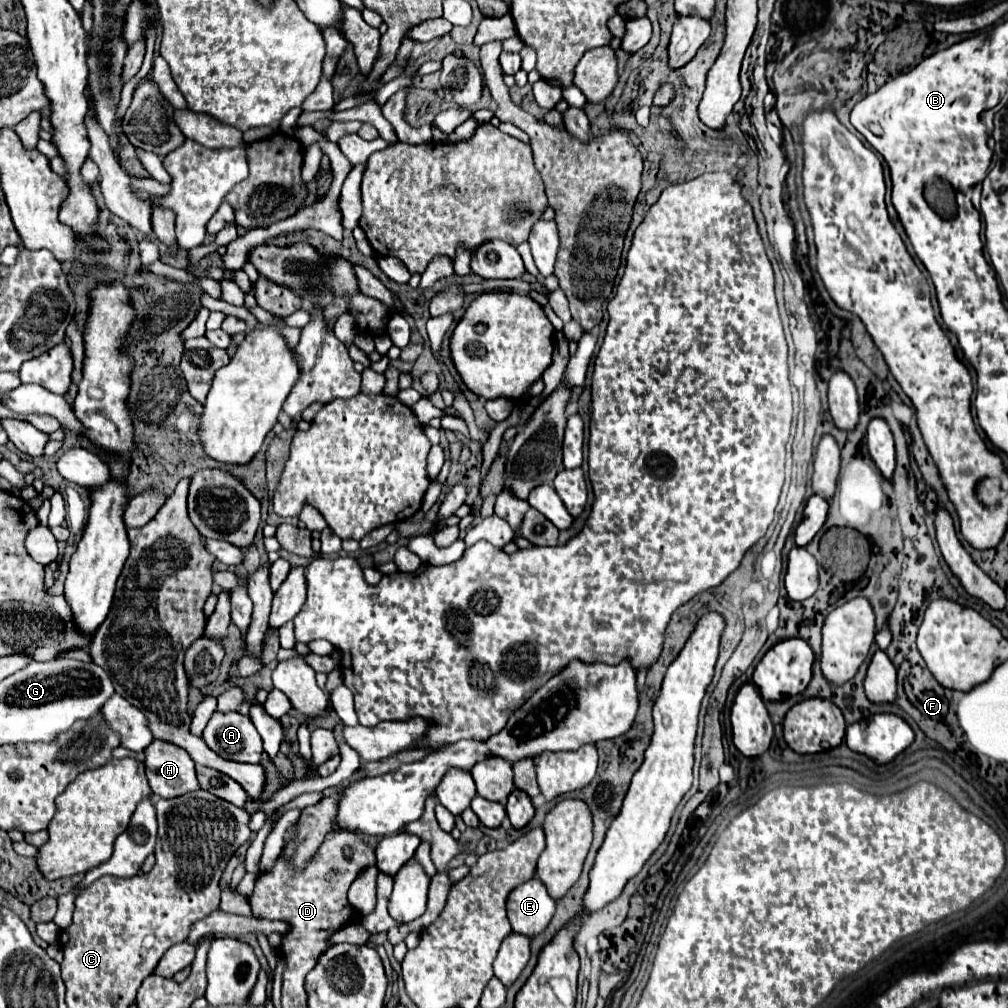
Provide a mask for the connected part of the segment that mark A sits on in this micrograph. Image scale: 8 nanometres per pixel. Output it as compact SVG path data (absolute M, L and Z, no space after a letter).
M215 711L215 715L211 717L211 721L207 723L207 727L203 731L203 741L217 755L221 755L223 759L231 759L231 761L259 763L261 755L263 755L261 737L259 737L257 729L253 727L253 723L249 723L249 717L241 715L241 713L225 713L225 715L221 715L219 711Z

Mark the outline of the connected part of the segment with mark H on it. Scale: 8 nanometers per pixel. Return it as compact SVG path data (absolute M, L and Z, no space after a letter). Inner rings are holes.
M155 739L145 747L145 771L151 789L159 797L171 799L199 789L193 759L169 741Z

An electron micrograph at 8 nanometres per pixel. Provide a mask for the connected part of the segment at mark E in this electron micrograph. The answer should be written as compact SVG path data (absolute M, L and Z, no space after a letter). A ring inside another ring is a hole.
M533 877L517 885L507 899L507 917L513 931L533 937L541 933L555 913L555 899L547 893L547 887L539 877Z

